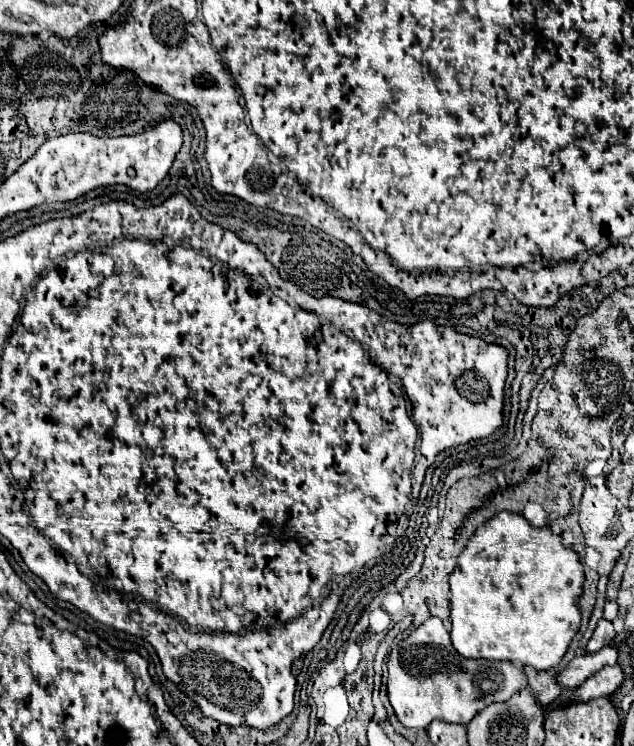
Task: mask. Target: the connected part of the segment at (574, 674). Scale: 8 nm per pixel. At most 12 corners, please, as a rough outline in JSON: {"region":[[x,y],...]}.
{"region":[[606,646],[580,654],[556,674],[562,688],[576,688],[606,664],[614,666],[618,650]]}

